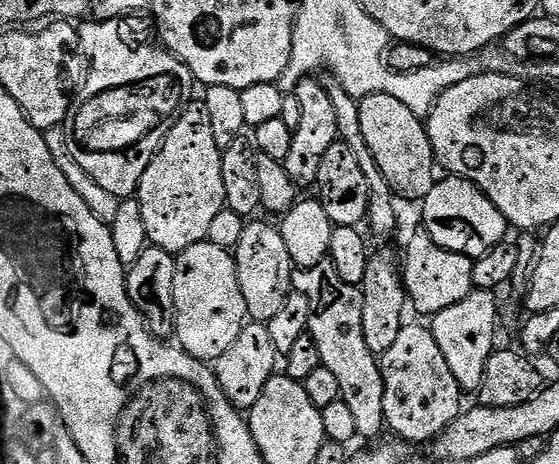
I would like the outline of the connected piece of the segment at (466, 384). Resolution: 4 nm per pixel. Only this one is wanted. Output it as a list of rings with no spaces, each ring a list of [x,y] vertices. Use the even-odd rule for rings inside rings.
[[[475,290],[468,298],[456,302],[456,306],[448,306],[448,310],[440,310],[432,318],[436,346],[440,346],[456,382],[466,394],[477,393],[484,378],[484,366],[496,351],[494,335],[498,332],[498,304],[494,296],[490,290]]]

